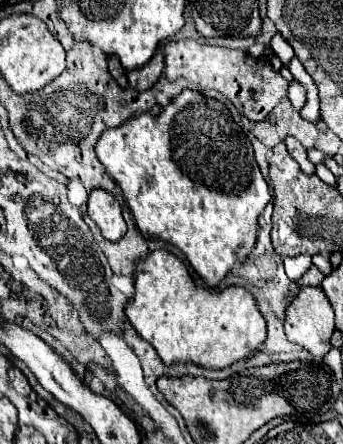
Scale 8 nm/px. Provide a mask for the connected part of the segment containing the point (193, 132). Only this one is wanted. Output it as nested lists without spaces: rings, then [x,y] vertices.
[[[183,89],[181,95],[177,95],[167,107],[163,107],[163,111],[159,115],[151,115],[151,113],[143,113],[139,117],[133,117],[129,121],[125,121],[121,127],[117,129],[109,129],[105,131],[97,145],[95,145],[95,153],[97,153],[97,159],[101,161],[101,165],[107,169],[107,173],[115,179],[115,183],[121,187],[123,191],[123,197],[133,213],[133,219],[141,231],[141,235],[145,239],[161,239],[161,241],[167,241],[167,243],[173,243],[177,249],[181,249],[187,257],[187,261],[191,263],[193,271],[209,285],[209,287],[217,287],[223,277],[239,263],[243,263],[249,253],[253,251],[253,245],[255,245],[255,237],[257,237],[257,217],[261,215],[261,211],[265,209],[265,205],[269,203],[271,195],[269,195],[269,185],[267,181],[263,179],[257,163],[255,163],[255,157],[253,157],[253,147],[247,139],[247,135],[243,133],[243,129],[239,127],[239,123],[235,123],[235,119],[231,117],[229,109],[211,99],[211,97],[205,97],[203,93],[199,91],[191,91],[191,89]]]

